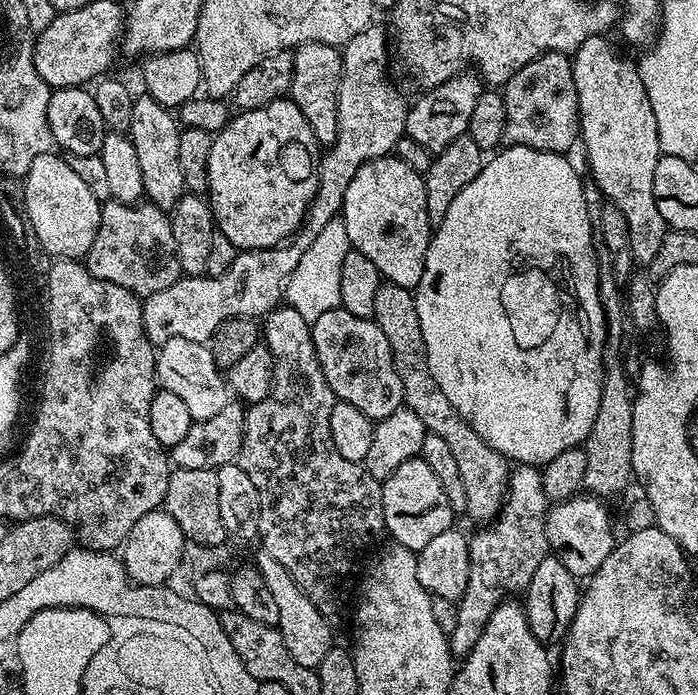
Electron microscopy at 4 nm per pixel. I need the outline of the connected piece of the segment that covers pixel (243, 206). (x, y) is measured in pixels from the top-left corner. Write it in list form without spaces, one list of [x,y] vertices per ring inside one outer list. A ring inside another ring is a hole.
[[[290,98],[275,100],[249,112],[233,115],[221,132],[215,133],[210,146],[208,191],[216,227],[238,250],[277,248],[292,239],[304,223],[318,186],[318,166],[322,145],[314,138],[310,122]]]

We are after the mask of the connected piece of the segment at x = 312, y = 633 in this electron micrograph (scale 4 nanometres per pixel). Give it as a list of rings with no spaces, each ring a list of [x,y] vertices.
[[[261,551],[259,555],[254,564],[260,569],[262,578],[266,578],[266,586],[270,586],[274,594],[274,602],[278,605],[278,627],[282,634],[282,642],[286,642],[286,650],[290,650],[290,654],[302,666],[319,668],[322,658],[326,658],[326,654],[334,646],[332,628],[328,625],[331,624],[329,617],[320,613],[318,606],[314,606],[310,598],[306,598],[306,594],[294,582],[294,578],[290,578],[286,569],[277,560],[270,558],[268,552]]]

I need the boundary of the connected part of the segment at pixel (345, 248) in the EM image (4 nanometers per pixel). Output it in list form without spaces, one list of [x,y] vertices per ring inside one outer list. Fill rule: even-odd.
[[[337,218],[326,222],[326,226],[318,233],[318,238],[310,242],[310,250],[302,254],[298,266],[294,266],[294,274],[290,274],[288,284],[284,288],[284,300],[287,307],[298,310],[302,318],[309,322],[322,318],[326,310],[340,307],[342,294],[342,262],[348,252],[353,251],[350,234],[346,234],[343,219]]]

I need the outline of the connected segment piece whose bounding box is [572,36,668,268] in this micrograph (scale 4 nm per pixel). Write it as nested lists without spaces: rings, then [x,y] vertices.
[[[604,36],[588,38],[572,56],[575,92],[579,100],[580,140],[588,156],[593,183],[599,186],[601,195],[609,203],[618,206],[626,218],[630,232],[628,248],[631,250],[633,263],[637,267],[646,268],[658,254],[662,239],[668,231],[665,218],[659,213],[658,204],[654,201],[654,168],[662,155],[658,142],[657,118],[654,117],[654,108],[646,95],[637,63],[620,54],[607,40]]]

